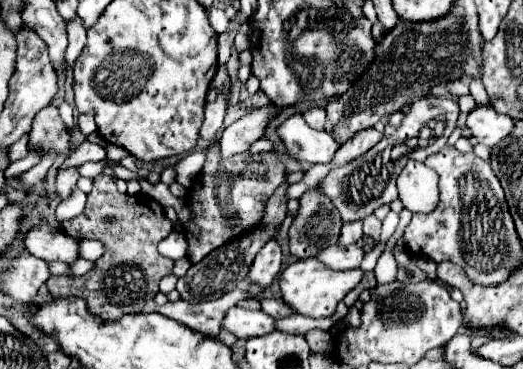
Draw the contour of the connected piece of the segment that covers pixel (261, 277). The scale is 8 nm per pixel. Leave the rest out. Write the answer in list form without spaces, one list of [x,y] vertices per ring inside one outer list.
[[[269,239],[265,243],[265,247],[257,253],[257,257],[249,269],[247,281],[259,285],[261,289],[267,289],[275,281],[279,269],[281,269],[281,247],[275,239]]]

